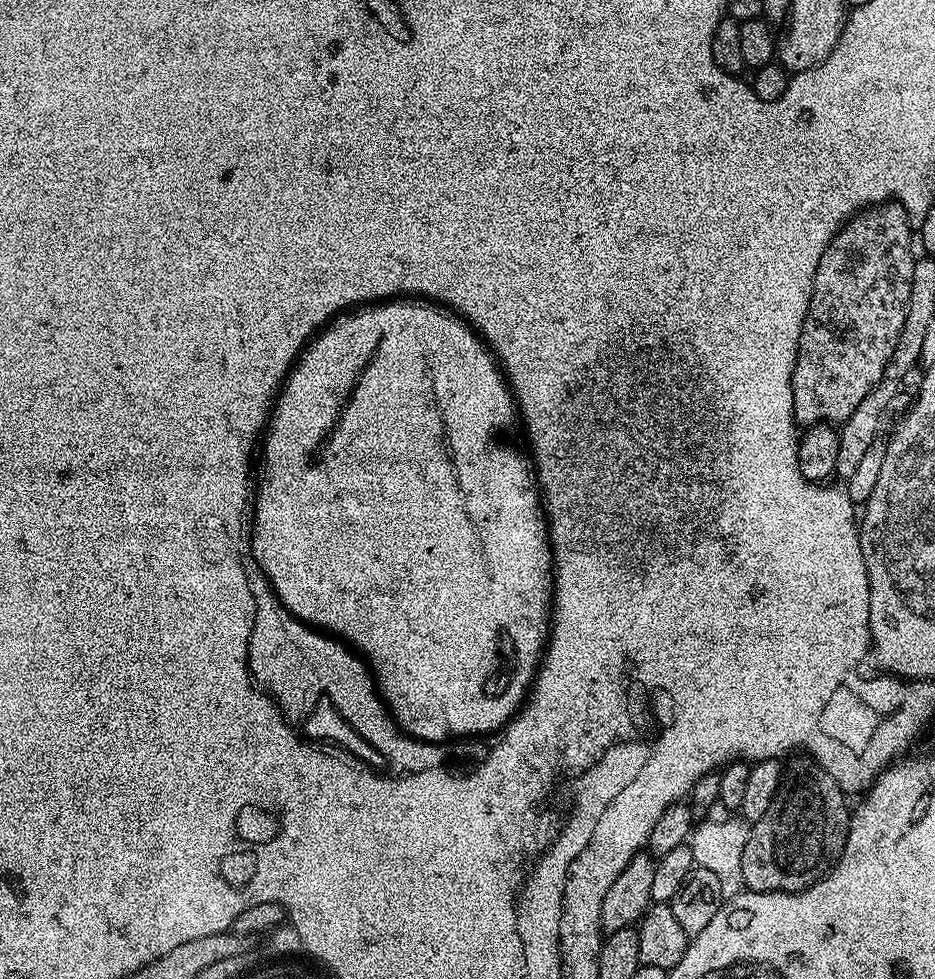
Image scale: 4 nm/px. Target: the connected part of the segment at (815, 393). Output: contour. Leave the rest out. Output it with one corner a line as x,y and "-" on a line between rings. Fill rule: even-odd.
889,202
861,207
844,221
844,225
836,231
836,237
830,242
830,246
826,246
818,262
818,270
814,274
812,297
802,326
800,349
796,355
796,365
792,375
794,414
797,425
807,426
827,422
833,426
839,426
846,418
850,418
850,414
854,414
854,410
858,410
858,402
862,402
862,398
866,398
866,394
870,394
870,390
878,386
878,378
882,378
886,370
886,362
890,362
890,354
894,354
894,346
898,346
898,338
902,334
902,322
906,322
906,306
910,302
910,282
914,278
914,266
917,262
917,257
912,256
912,244
914,248
914,225
908,220
906,210
899,202

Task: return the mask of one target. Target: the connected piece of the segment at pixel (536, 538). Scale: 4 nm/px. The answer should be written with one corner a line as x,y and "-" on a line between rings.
412,298
405,299
403,302
397,304
400,304
397,308
389,310
389,320
387,314
379,312
376,309
379,307
376,306
368,306
363,310
353,311
351,314
341,314
335,317
305,347
304,351
300,353
292,371
288,373
288,379
284,381
282,391
274,405
270,423
266,428
266,439
262,444
262,452
264,448
264,464
268,468
280,468
283,464
306,463
319,450
320,443
328,436
328,431
335,426
336,419
339,418
340,411
343,410
344,403
347,402
348,395
351,394
352,387
356,384
356,379
361,376
360,381
356,384
356,389
352,392
352,397
348,400
348,405
344,408
344,413
340,416
340,421
336,424
336,429
332,432
332,437
325,442
324,449
320,452
320,457
297,480
286,481
284,492
278,493
276,500
267,500
264,496
258,497
259,495
255,497
254,512
256,508
256,521
253,524
251,521
250,524
250,540
252,536
252,552
250,552
250,556
251,559
256,561
256,565
260,567
261,572
268,577
268,583
272,585
272,591
276,593
276,597
280,599
282,606
291,616
297,616
305,624
317,630
323,630
343,640
345,644
351,646
363,657
375,679
376,687
379,688
380,695
388,711
392,713
397,724
409,736
414,736
423,742
451,742
457,738
475,738
503,729
508,721
516,715
518,709
523,705
526,697
529,695
536,678
536,673
542,663
542,657
546,651
546,641
550,635
550,613
554,607
554,557
552,555
552,541
548,530
546,509
542,503
542,493
538,483
538,477
534,471
533,461
526,455
525,449
523,452
512,441
512,427
518,424
518,405
495,355
490,351
487,343
461,317
457,316
455,312
449,310
447,307
437,306
432,302
417,302

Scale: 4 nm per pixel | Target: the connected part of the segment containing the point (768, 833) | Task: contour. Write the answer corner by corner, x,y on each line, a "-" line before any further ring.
804,754
789,759
768,811
748,829
746,850
742,850
743,887
749,892
801,892
815,884
844,851
850,819
850,804
844,800
847,800
846,794
838,782
834,782
834,778
828,771
822,770
815,759

